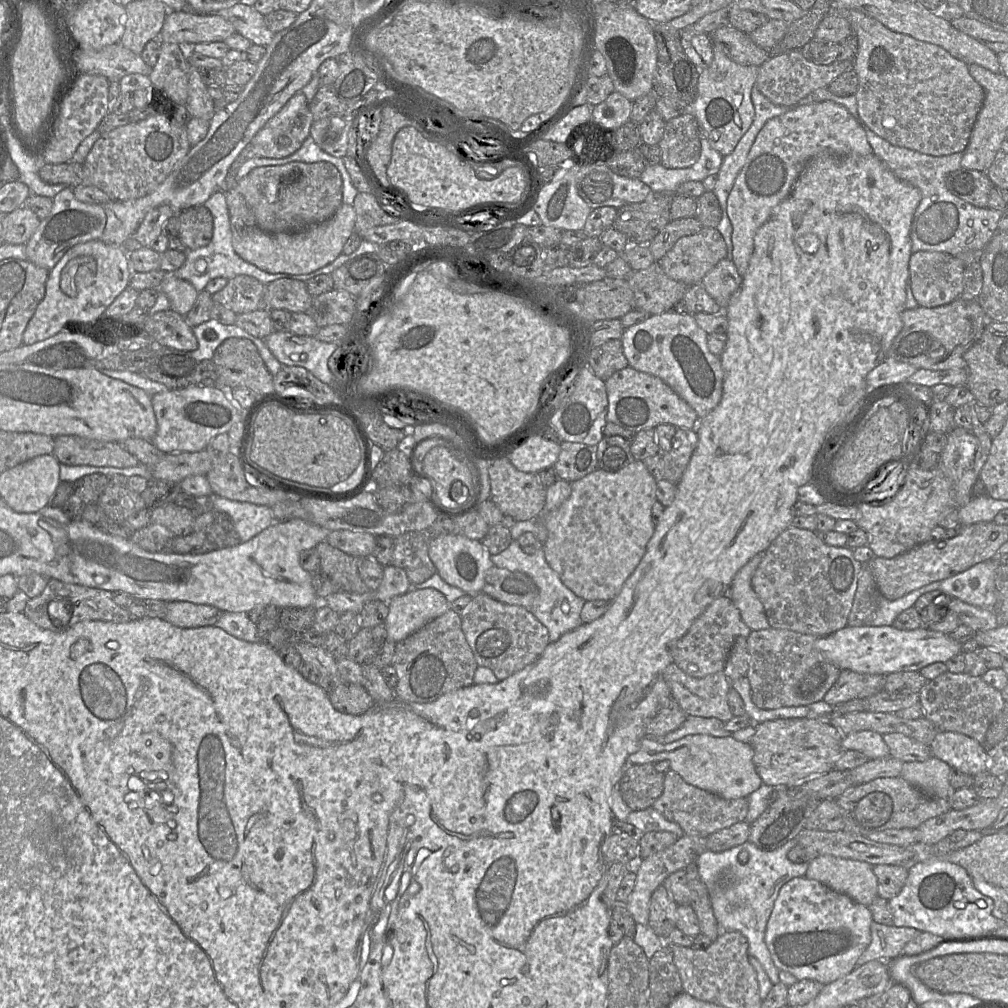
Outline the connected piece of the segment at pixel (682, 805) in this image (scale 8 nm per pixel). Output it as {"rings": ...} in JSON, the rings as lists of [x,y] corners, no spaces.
{"rings":[[[669,770],[665,773],[663,793],[655,801],[653,808],[667,820],[679,825],[686,835],[707,838],[719,830],[745,821],[749,804],[748,797],[724,799],[686,783],[679,774]]]}

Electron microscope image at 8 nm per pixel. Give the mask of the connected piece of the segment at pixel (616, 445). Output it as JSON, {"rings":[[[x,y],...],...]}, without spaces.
{"rings":[[[604,436],[597,445],[598,468],[615,473],[635,461],[630,443],[622,436]]]}

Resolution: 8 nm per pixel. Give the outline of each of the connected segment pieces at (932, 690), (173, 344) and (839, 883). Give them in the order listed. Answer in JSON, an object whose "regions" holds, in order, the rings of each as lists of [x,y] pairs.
{"regions":[[[[949,671],[927,681],[919,692],[919,701],[924,717],[939,731],[962,733],[983,746],[990,725],[1006,705],[1001,691],[986,683],[981,676]]],[[[172,309],[159,311],[149,316],[144,331],[155,341],[156,346],[166,346],[182,351],[194,351],[198,341],[185,317]]],[[[823,855],[808,862],[805,877],[865,906],[878,896],[877,877],[867,862]]]]}

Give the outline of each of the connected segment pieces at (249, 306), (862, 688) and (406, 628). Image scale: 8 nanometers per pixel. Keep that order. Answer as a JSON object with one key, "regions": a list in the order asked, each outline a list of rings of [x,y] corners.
{"regions":[[[[238,275],[228,280],[223,289],[212,294],[212,299],[238,315],[265,309],[264,289],[265,285],[256,278]]],[[[841,670],[837,681],[825,694],[823,701],[834,707],[853,699],[867,699],[884,689],[885,676]]],[[[434,588],[407,591],[388,602],[387,638],[398,643],[451,608],[444,594]]]]}

